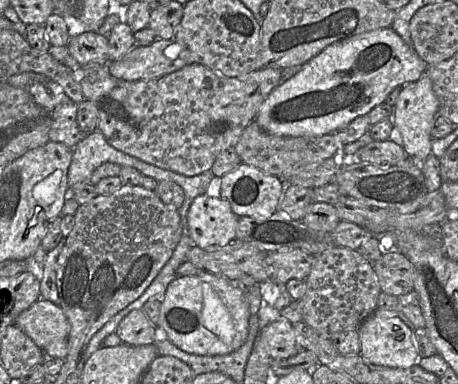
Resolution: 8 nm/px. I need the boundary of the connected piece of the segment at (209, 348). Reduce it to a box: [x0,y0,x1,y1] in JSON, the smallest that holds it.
[159,272,250,356]

